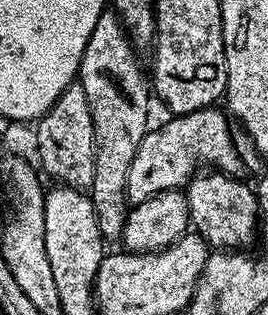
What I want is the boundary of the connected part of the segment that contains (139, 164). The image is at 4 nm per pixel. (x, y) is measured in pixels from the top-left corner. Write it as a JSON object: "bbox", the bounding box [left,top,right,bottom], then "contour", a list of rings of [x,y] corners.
{"bbox":[127,106,239,204],"contour":[[[218,106],[206,107],[188,115],[177,115],[168,118],[168,123],[163,123],[159,128],[148,130],[147,136],[141,141],[137,153],[133,157],[133,165],[129,165],[127,178],[127,198],[132,204],[145,201],[162,191],[173,191],[186,188],[187,184],[195,178],[197,172],[208,163],[208,168],[224,175],[238,176],[239,151],[235,148],[235,139],[231,136],[231,127],[227,124],[228,116]]]}

